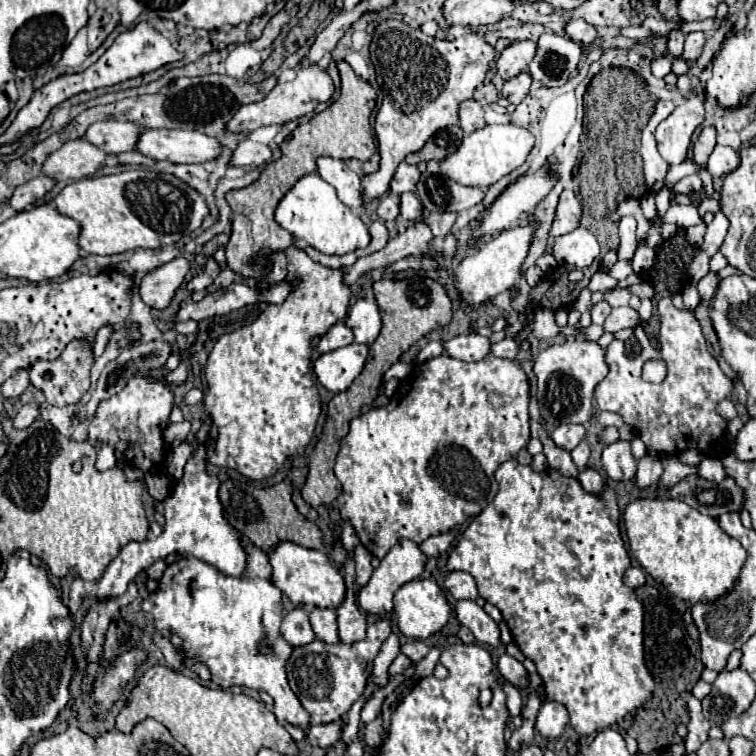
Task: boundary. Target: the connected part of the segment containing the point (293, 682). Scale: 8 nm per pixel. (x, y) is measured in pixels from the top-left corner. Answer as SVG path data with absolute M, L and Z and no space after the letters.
M383 618L367 628L367 638L361 642L325 644L315 640L307 646L293 648L293 654L285 666L289 686L315 724L327 724L343 718L343 714L351 708L351 704L363 694L367 678L371 674L371 662L375 660L375 654L379 654L381 644L387 640L389 634L391 624L389 620Z

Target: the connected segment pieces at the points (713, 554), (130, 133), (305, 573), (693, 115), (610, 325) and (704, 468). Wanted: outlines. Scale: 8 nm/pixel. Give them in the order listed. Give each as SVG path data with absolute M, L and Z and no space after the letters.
M635 500L625 508L625 528L629 536L629 546L637 562L645 572L649 572L659 584L665 586L669 594L673 594L679 600L685 600L687 604L703 604L703 602L715 602L715 598L723 598L723 594L729 594L735 588L735 582L739 582L739 574L743 568L743 562L747 560L747 550L743 550L741 542L731 538L715 518L699 514L695 508L689 508L681 500Z
M103 120L91 124L85 138L107 154L121 154L135 150L135 142L139 142L139 134L143 130L145 126L139 126L137 122Z
M281 542L269 554L269 562L273 566L273 584L297 606L339 608L339 602L343 602L343 594L347 594L341 570L321 550L309 550L293 542Z
M691 94L683 104L679 104L673 114L657 126L657 148L659 154L669 164L681 164L687 158L687 148L697 126L705 120L705 98Z
M623 306L623 308L613 308L613 312L605 320L603 328L605 328L605 332L619 332L623 328L635 328L639 322L641 322L639 312L629 306Z
M703 458L701 464L699 464L697 474L699 474L699 478L703 478L703 480L721 482L723 476L725 476L725 470L723 470L723 464L721 464L717 458Z

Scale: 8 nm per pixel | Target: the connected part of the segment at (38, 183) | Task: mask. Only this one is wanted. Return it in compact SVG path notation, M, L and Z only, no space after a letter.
M37 176L37 178L29 180L27 184L19 186L19 188L15 190L13 198L9 200L9 204L11 204L15 210L25 210L25 208L33 206L33 202L41 200L53 186L55 186L55 180L53 180L53 178Z

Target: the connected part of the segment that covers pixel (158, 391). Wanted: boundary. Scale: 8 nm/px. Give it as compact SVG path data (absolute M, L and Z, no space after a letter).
M131 378L121 394L99 404L95 418L89 424L89 442L103 446L105 442L115 448L117 458L131 460L135 468L147 472L151 464L165 460L163 430L169 426L169 412L173 408L173 394L167 384L153 378Z

